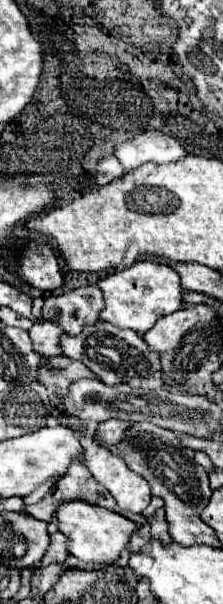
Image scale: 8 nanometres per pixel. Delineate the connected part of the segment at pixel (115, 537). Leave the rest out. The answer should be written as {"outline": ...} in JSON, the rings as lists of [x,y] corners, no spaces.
{"outline":[[[70,500],[60,502],[54,516],[58,518],[58,530],[66,536],[68,554],[78,558],[80,562],[94,562],[94,564],[112,564],[118,560],[120,552],[126,548],[132,532],[138,528],[128,518],[110,512],[106,508],[82,502],[82,500]]]}

